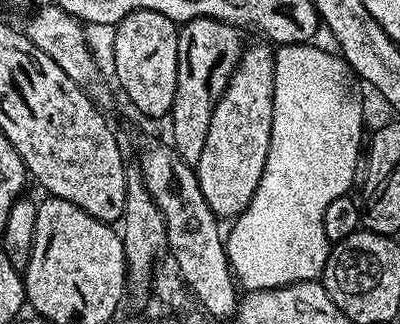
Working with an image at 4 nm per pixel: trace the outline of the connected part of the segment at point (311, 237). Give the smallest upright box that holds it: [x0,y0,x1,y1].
[225,43,363,290]

